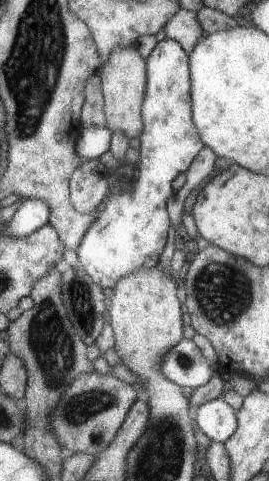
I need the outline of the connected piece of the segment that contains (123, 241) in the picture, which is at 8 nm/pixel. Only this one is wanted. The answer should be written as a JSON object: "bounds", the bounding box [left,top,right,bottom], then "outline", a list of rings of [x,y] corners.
{"bounds":[74,39,203,289],"outline":[[[164,39],[162,41],[156,42],[156,45],[152,48],[152,51],[148,54],[148,57],[145,58],[145,90],[144,97],[141,103],[141,118],[143,121],[143,126],[141,129],[141,134],[138,137],[139,141],[139,159],[137,161],[137,171],[138,174],[134,177],[133,180],[129,181],[130,189],[125,191],[110,191],[112,194],[108,195],[107,198],[103,199],[103,202],[100,202],[95,209],[94,219],[91,221],[91,224],[88,225],[87,230],[84,232],[78,247],[75,249],[74,254],[76,255],[78,266],[81,267],[91,278],[96,285],[99,285],[102,289],[104,287],[109,287],[113,289],[116,285],[116,282],[125,275],[132,273],[134,270],[137,270],[139,267],[151,268],[154,267],[158,261],[158,255],[162,251],[164,245],[166,245],[166,231],[168,231],[169,220],[168,215],[166,214],[166,199],[168,199],[172,194],[172,183],[173,179],[178,175],[178,173],[185,172],[188,165],[194,156],[202,149],[203,141],[198,135],[197,129],[195,128],[194,122],[191,118],[191,99],[189,96],[189,63],[187,58],[187,53],[184,53],[184,50],[176,43],[176,41],[171,39]]]}

